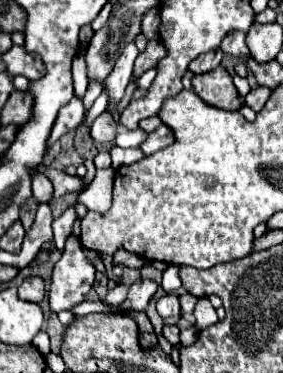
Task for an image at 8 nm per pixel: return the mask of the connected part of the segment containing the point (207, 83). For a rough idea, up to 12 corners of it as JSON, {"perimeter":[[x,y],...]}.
{"perimeter":[[223,65],[195,75],[193,91],[209,105],[243,105]]}

